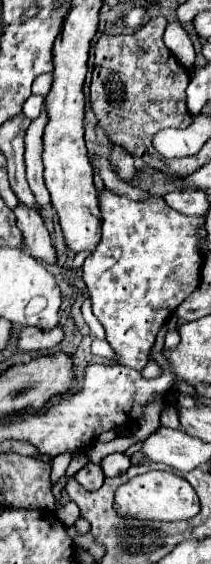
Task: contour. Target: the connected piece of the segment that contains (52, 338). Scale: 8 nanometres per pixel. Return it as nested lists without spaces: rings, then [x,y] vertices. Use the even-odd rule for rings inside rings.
[[[55,326],[53,330],[39,330],[39,328],[23,328],[17,336],[17,348],[23,352],[31,350],[47,350],[59,344],[63,338],[61,326]]]

